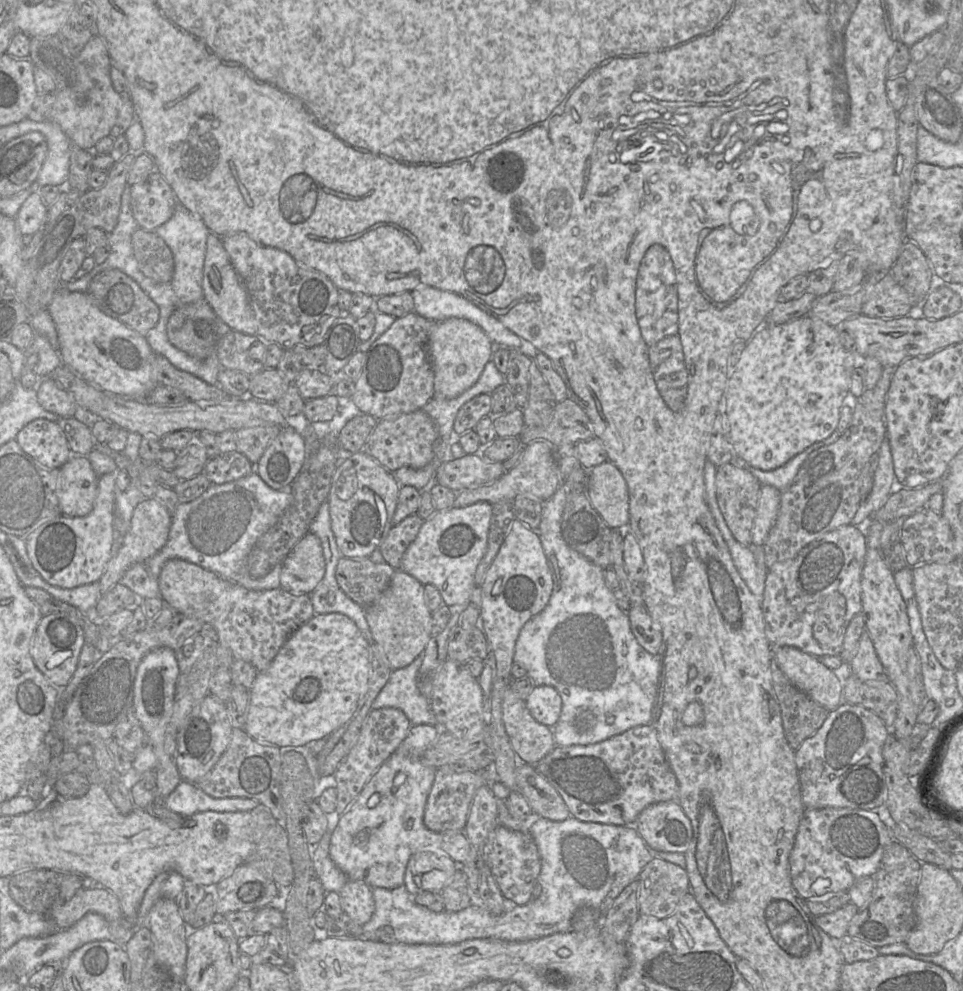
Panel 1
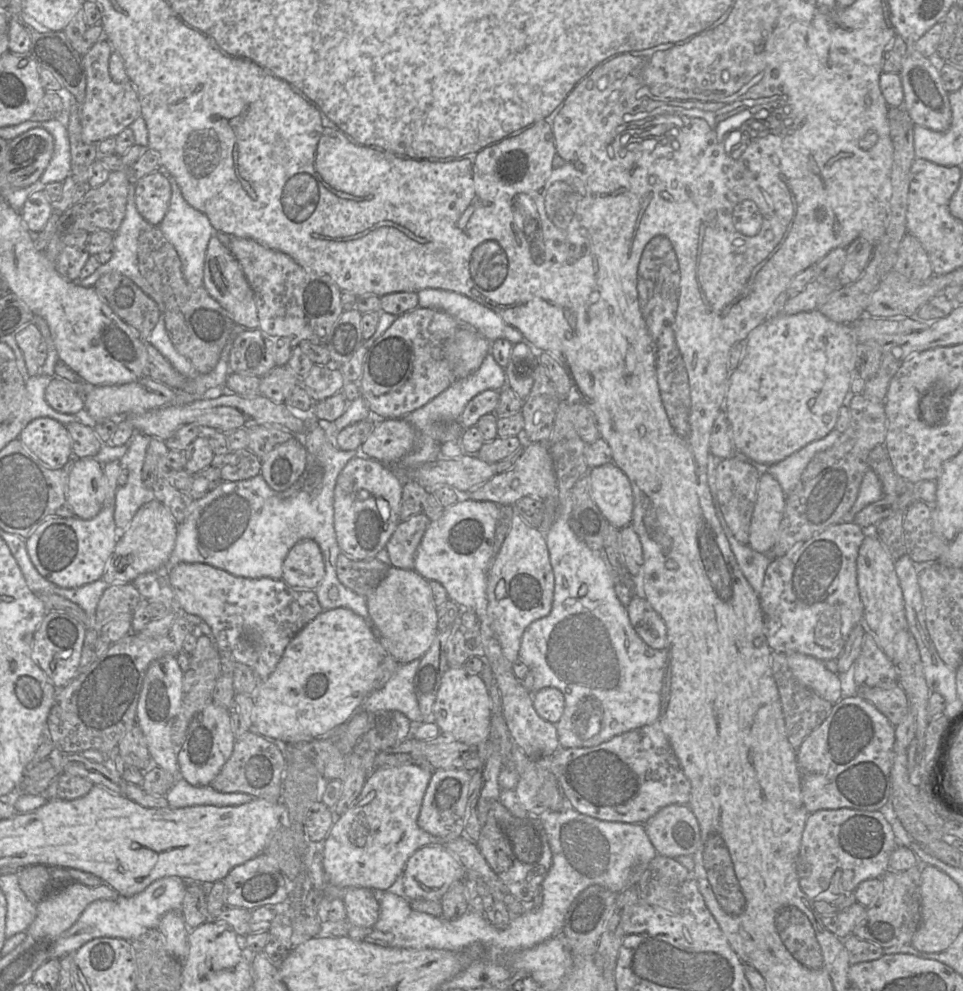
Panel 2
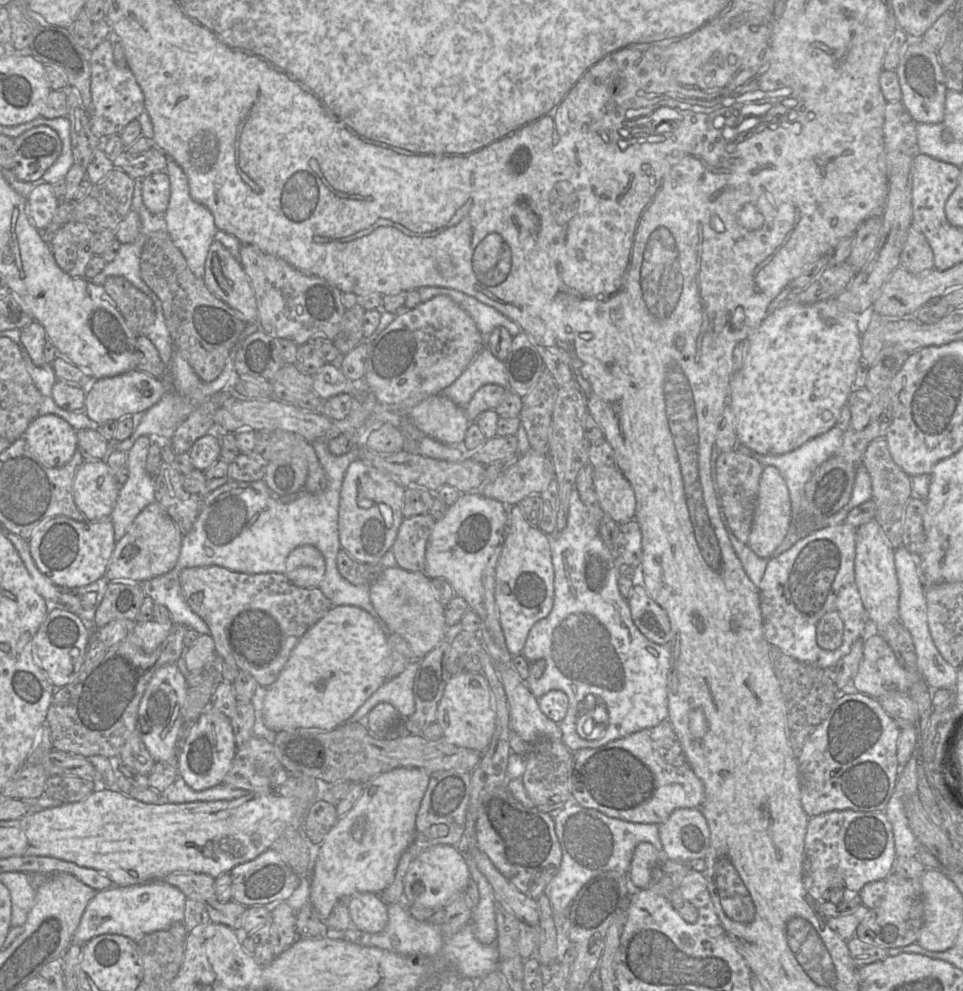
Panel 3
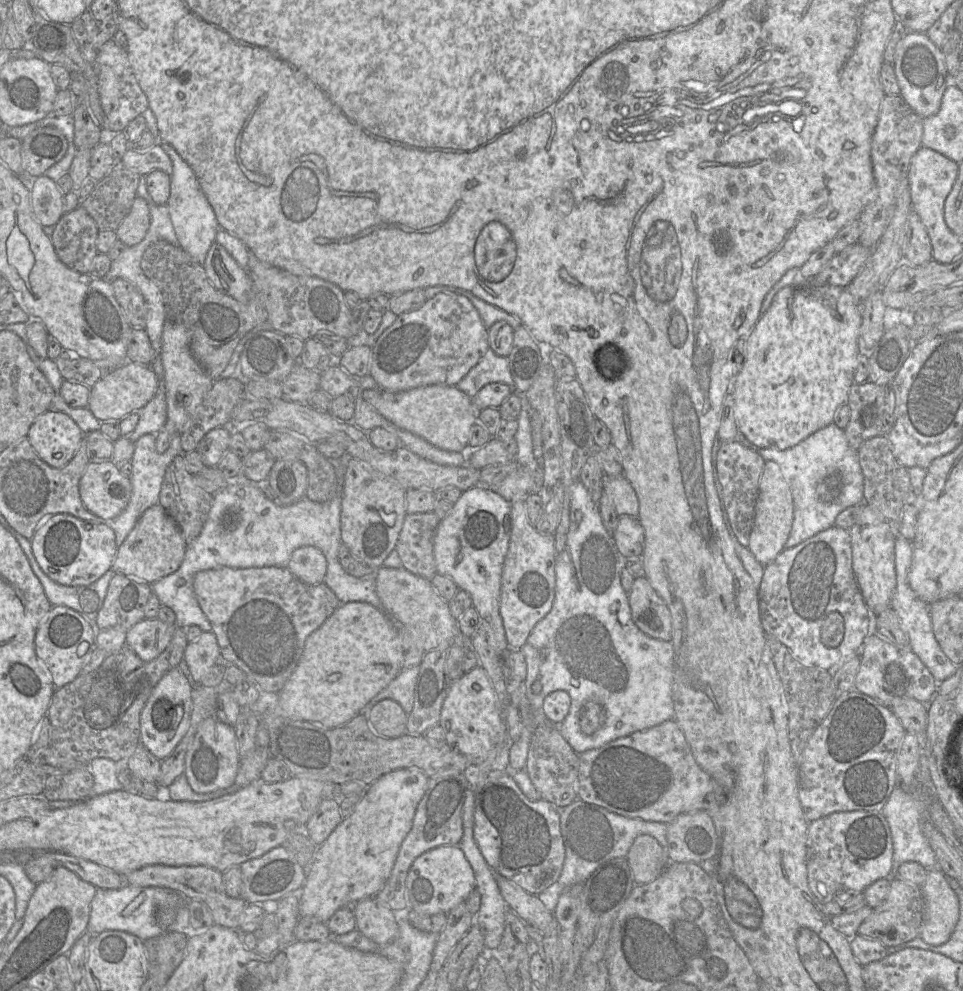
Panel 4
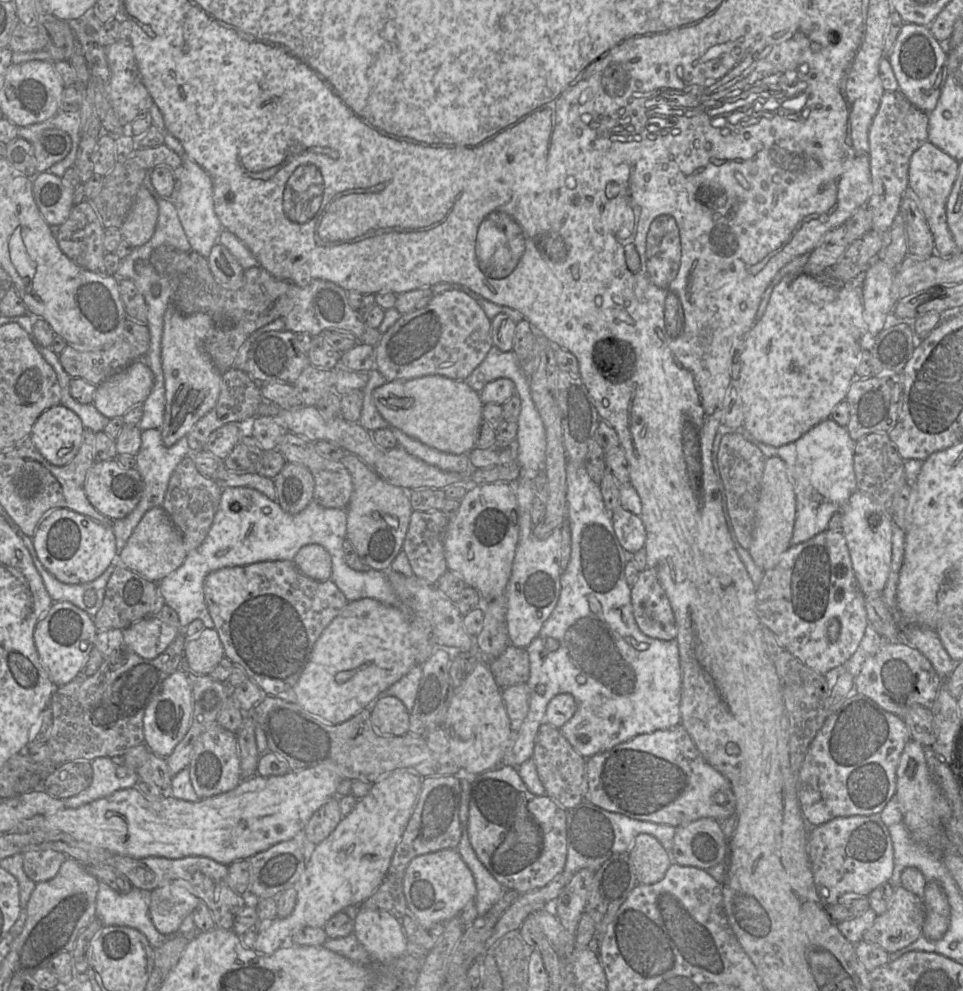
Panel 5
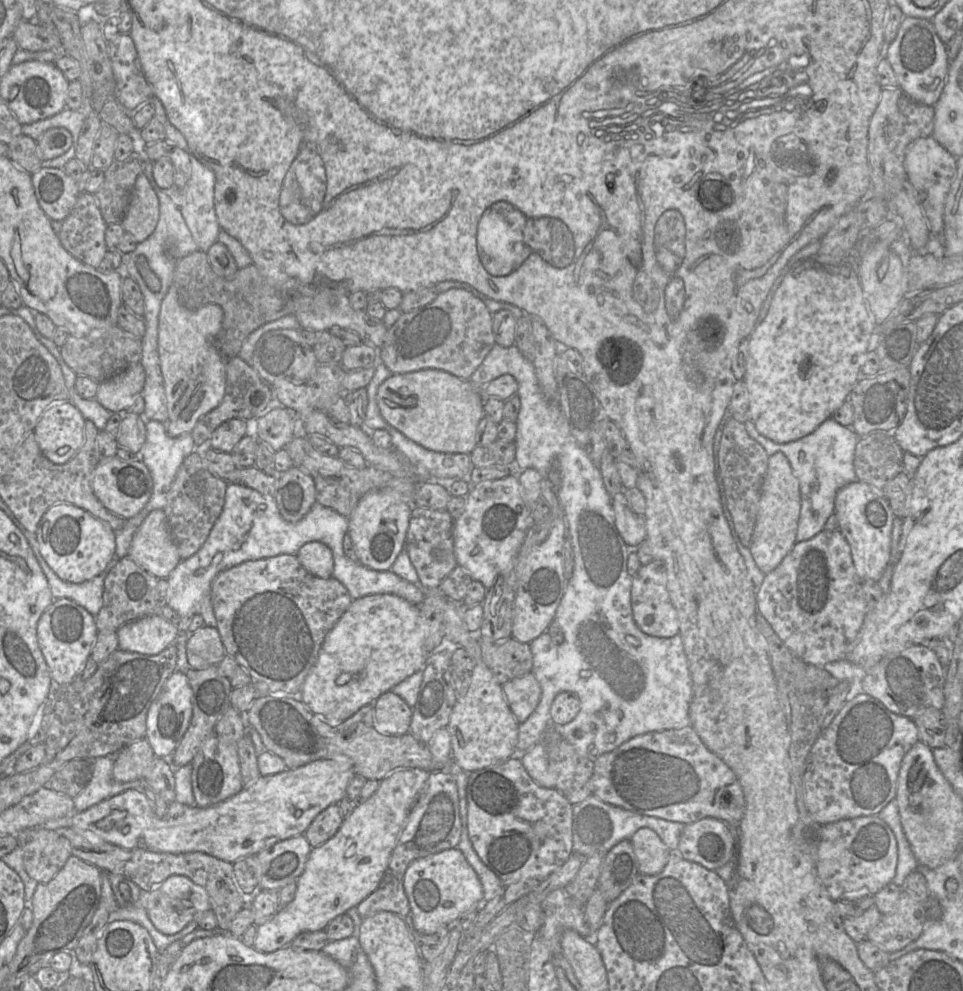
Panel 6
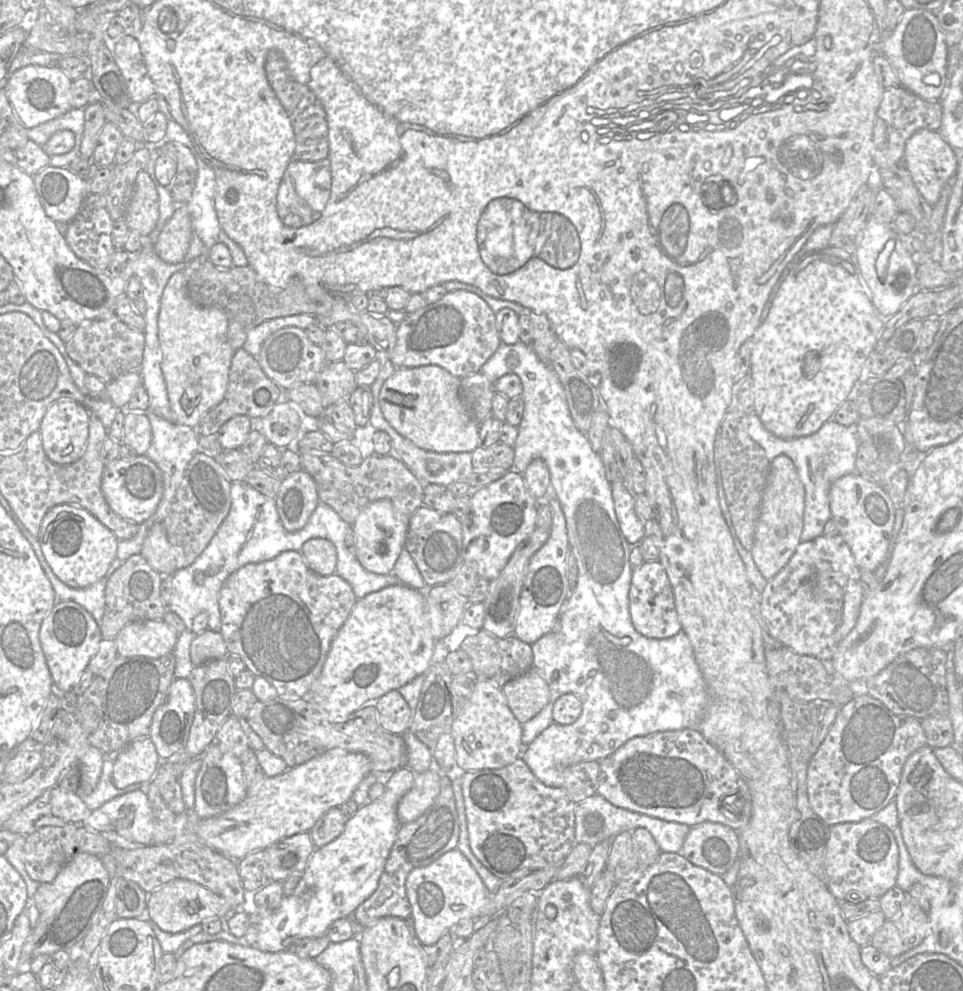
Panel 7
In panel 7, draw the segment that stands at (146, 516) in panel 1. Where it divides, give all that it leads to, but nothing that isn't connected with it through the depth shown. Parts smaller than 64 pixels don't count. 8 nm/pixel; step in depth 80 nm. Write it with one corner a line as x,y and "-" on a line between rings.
162,522
155,523
148,531
140,555
162,576
173,575
177,570
173,548

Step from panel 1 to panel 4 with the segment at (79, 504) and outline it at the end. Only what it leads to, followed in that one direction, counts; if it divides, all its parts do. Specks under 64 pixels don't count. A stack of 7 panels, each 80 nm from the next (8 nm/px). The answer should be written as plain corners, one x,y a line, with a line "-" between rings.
114,461
90,462
80,479
79,493
89,512
105,521
114,520
127,507
132,484

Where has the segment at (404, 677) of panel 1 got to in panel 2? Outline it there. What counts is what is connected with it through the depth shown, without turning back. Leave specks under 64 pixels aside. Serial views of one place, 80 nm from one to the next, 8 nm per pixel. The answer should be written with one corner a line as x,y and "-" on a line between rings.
415,659
400,664
390,680
378,690
373,690
361,705
368,713
400,711
414,724
421,724
422,714
414,690
414,676
421,662

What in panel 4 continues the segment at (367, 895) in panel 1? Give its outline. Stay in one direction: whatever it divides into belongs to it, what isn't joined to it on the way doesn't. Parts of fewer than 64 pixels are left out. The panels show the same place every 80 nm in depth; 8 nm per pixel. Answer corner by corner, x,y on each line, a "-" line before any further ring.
375,897
358,901
353,913
356,929
373,942
384,945
398,936
396,912
378,902

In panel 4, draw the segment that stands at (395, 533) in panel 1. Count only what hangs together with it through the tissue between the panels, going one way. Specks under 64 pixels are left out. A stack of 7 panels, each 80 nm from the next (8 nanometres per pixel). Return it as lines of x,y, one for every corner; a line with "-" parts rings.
434,511
407,514
395,546
403,567
428,580
437,574
433,540
440,521

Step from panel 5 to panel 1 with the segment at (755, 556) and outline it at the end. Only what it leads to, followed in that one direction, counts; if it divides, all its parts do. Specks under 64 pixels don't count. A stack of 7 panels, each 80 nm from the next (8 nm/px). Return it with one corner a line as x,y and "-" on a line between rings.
762,485
752,528
752,545
763,546
776,520
780,507
781,492
773,486

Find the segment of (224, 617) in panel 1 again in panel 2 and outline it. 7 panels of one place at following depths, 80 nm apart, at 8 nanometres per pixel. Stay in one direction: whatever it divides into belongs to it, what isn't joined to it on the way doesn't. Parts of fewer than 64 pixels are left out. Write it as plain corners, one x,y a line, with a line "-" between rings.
180,563
169,579
181,612
203,619
212,629
218,650
230,652
237,663
249,666
260,681
269,678
291,640
323,611
314,591
293,589
283,579
237,577
202,563

